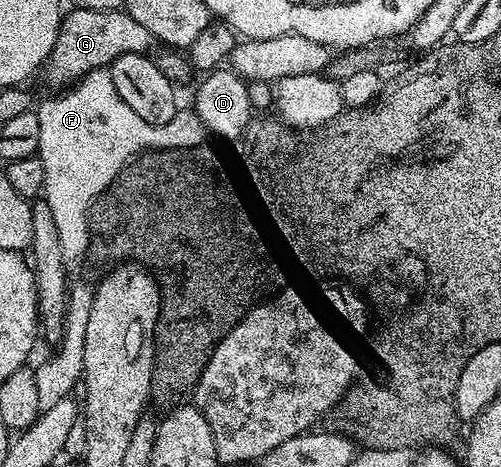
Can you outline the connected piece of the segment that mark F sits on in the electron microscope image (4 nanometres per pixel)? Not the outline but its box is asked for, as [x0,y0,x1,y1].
[35,69,209,265]

